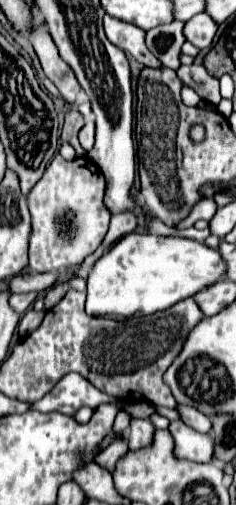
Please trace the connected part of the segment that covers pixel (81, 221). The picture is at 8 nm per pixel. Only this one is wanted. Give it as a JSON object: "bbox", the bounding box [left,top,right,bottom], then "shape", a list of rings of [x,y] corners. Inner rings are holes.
{"bbox":[28,154,110,272],"shape":[[[60,154],[54,156],[46,168],[40,182],[32,188],[28,196],[28,206],[32,214],[32,236],[30,236],[30,268],[34,272],[56,272],[60,268],[76,268],[90,256],[108,232],[110,214],[102,202],[104,196],[104,176],[98,166],[92,164],[88,156],[78,156],[68,162]],[[64,212],[72,216],[72,234],[70,226],[58,224]]]}

